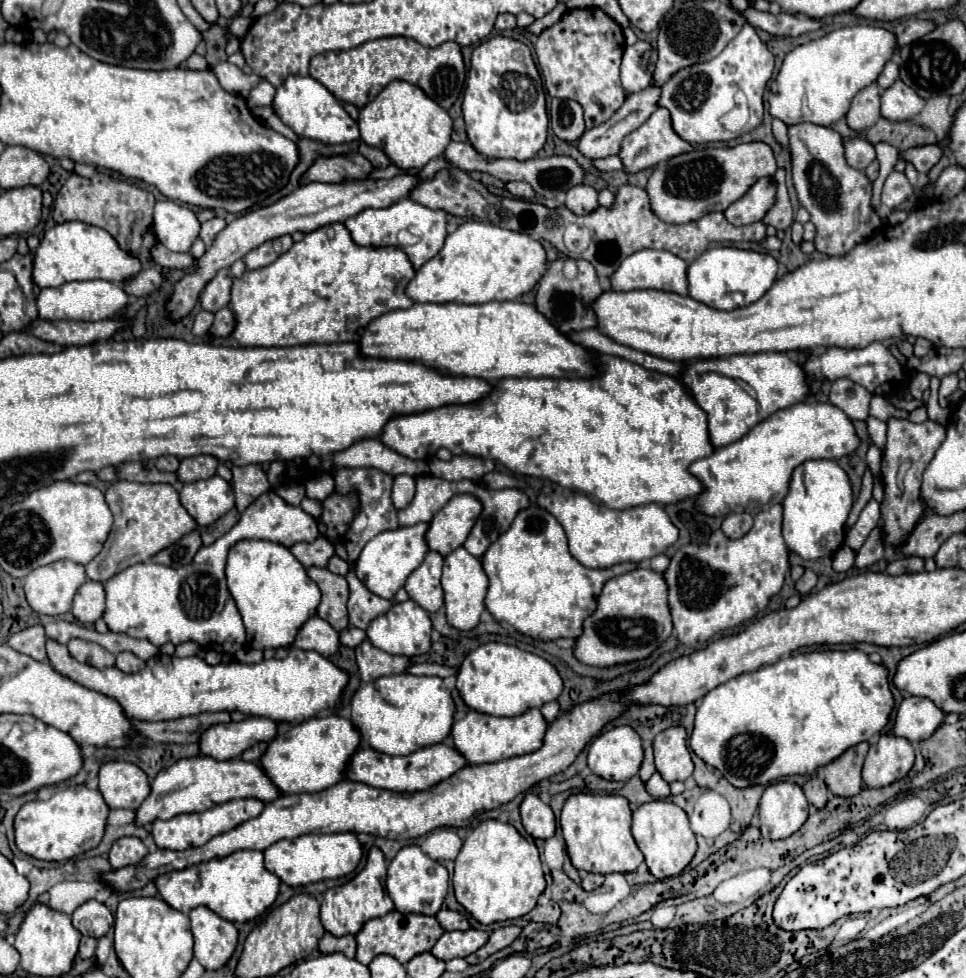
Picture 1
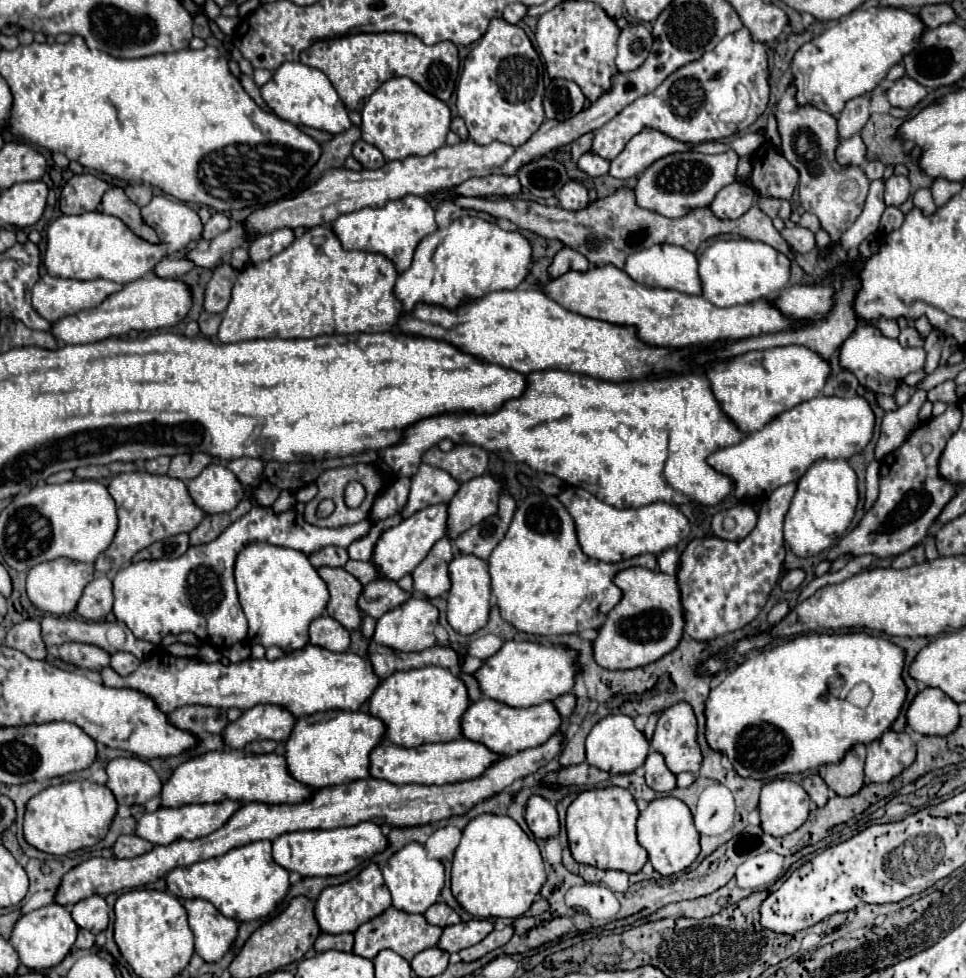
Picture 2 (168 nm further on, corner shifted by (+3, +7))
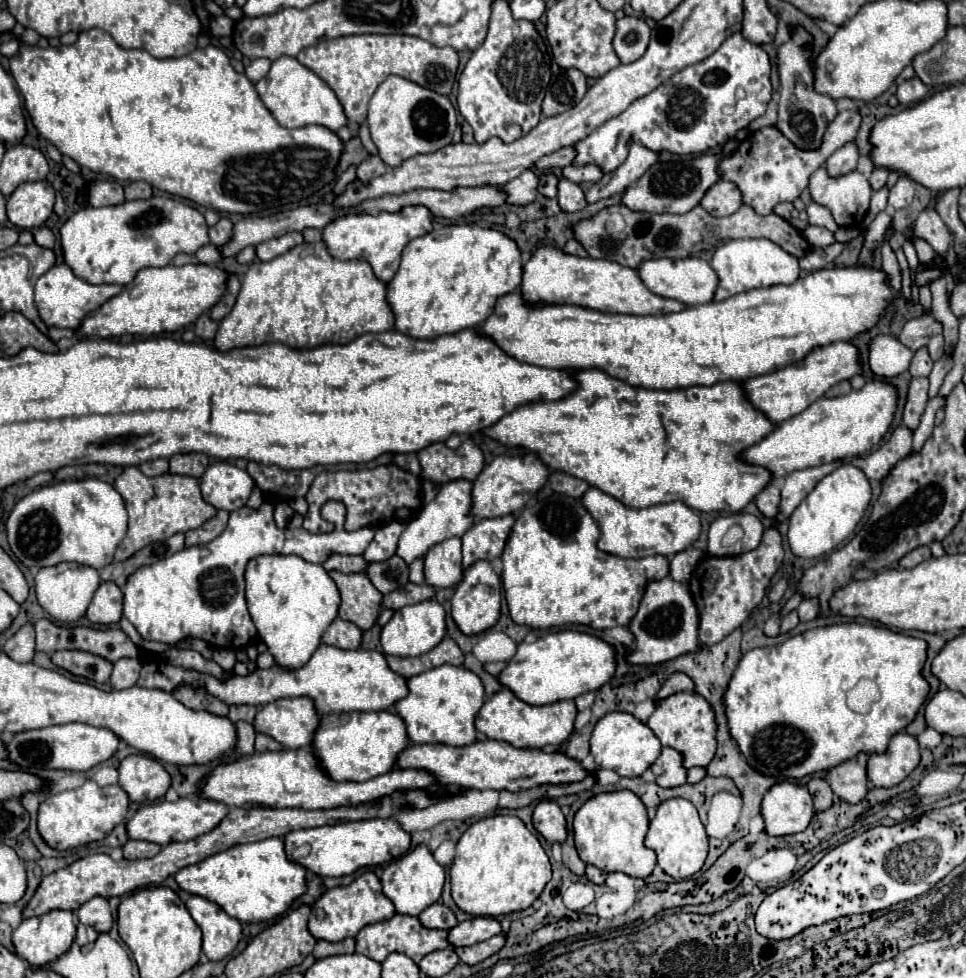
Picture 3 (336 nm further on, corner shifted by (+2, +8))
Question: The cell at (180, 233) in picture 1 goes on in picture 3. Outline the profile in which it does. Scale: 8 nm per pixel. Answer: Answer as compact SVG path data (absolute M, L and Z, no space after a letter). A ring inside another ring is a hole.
M152 196L148 200L130 200L116 206L86 206L78 210L60 228L64 262L74 274L90 284L126 286L138 270L150 266L168 266L178 252L194 254L210 242L204 216L180 200Z

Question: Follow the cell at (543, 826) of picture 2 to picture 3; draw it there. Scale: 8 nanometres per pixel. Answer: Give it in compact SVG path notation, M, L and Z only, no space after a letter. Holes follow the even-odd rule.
M540 800L534 810L534 828L538 834L542 834L550 844L564 842L568 836L566 830L566 818L560 810L560 806L554 800Z

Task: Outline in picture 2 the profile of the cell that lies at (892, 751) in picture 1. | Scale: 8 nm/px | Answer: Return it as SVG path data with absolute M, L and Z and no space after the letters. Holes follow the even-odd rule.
M885 731L877 741L867 745L867 759L865 759L865 777L871 783L887 783L895 775L899 775L903 769L907 769L915 761L915 741L909 737L909 733L895 733Z

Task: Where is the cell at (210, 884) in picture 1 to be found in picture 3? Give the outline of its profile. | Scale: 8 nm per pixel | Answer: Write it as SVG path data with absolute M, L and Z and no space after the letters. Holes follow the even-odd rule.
M282 838L236 844L194 866L182 868L174 878L182 890L216 902L240 922L274 920L306 892L306 868L288 860Z

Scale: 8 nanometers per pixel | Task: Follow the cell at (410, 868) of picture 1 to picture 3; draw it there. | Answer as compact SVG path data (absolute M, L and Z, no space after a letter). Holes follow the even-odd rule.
M416 846L412 852L404 854L402 858L390 862L384 868L382 874L382 892L384 896L394 904L398 914L408 914L408 916L418 916L424 908L440 900L442 886L446 880L444 868L434 860L432 852L426 846Z

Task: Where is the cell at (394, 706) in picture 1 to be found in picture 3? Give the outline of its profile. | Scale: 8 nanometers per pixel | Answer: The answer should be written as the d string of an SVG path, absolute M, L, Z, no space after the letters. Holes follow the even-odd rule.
M444 664L408 678L410 694L396 704L396 712L402 716L412 744L448 744L468 746L476 742L476 714L484 704L482 680L464 666Z

